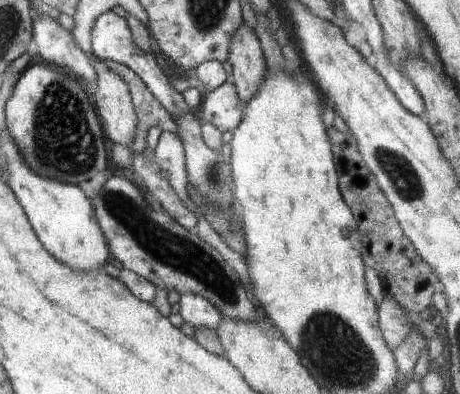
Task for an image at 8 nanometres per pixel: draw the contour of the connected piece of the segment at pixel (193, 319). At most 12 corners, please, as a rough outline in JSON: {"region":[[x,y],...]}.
{"region":[[181,294],[179,314],[193,328],[216,330],[222,314],[206,298]]}

